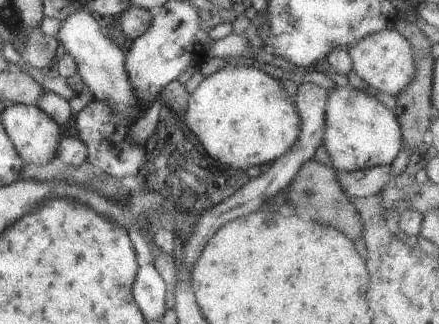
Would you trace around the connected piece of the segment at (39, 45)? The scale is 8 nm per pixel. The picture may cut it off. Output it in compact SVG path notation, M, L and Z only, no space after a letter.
M35 28L29 33L27 43L19 55L23 56L27 64L41 70L55 57L57 49L59 42L55 36L46 36L39 28Z

